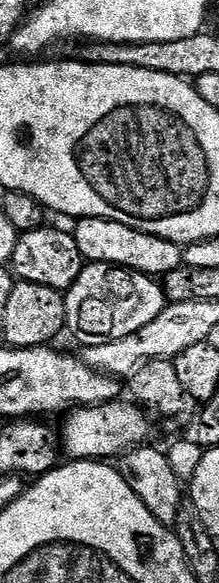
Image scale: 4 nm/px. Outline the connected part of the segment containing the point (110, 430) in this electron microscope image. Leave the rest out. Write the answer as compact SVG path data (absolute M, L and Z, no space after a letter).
M118 398L100 406L77 406L68 413L65 425L59 428L59 440L63 445L66 457L73 460L100 460L120 457L130 450L144 445L145 440L153 432L154 421L150 419L144 408L136 403L124 404L124 399Z

